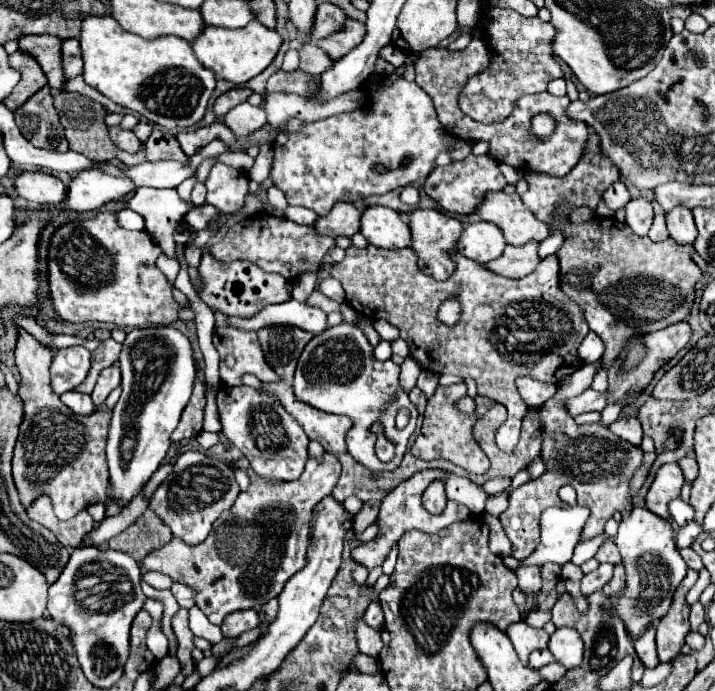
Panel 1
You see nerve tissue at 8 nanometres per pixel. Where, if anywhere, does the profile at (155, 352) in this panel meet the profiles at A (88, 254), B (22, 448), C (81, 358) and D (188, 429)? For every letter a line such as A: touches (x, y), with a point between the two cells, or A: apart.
A: touches (149, 327)
B: touches (105, 447)
C: apart
D: touches (183, 411)

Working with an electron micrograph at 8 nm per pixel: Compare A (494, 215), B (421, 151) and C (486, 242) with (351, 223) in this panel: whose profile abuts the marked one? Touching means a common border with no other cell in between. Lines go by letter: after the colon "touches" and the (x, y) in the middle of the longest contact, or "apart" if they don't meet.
A: apart
B: touches (333, 205)
C: apart

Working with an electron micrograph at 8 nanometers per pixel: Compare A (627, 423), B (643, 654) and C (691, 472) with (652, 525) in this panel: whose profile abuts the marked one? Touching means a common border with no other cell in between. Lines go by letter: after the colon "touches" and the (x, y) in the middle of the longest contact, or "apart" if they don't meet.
A: apart
B: touches (643, 632)
C: apart

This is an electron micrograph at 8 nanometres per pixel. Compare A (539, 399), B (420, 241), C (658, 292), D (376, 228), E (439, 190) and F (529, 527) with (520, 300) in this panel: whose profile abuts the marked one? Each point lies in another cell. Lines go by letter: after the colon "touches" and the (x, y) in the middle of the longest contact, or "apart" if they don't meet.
A: touches (534, 379)
B: touches (428, 274)
C: touches (569, 296)
D: touches (388, 248)
E: apart
F: touches (571, 376)

